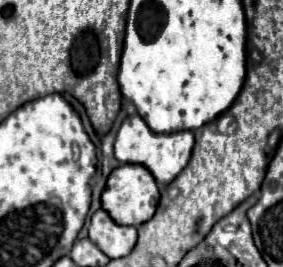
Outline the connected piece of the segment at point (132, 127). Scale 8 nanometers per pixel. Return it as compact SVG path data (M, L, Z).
M132 114L122 122L118 130L116 144L114 144L114 156L122 164L140 164L148 168L158 184L168 186L188 164L192 148L194 148L194 134L190 130L174 132L174 134L154 134L138 114Z

